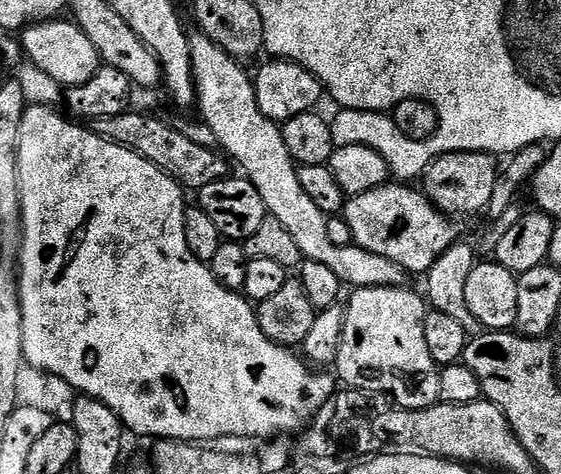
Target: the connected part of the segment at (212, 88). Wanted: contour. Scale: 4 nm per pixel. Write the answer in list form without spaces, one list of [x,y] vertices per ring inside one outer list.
[[[201,31],[191,36],[190,46],[196,109],[197,112],[202,112],[199,113],[201,120],[212,127],[212,131],[216,131],[221,152],[233,164],[235,161],[242,168],[239,170],[254,184],[256,191],[260,191],[260,199],[264,199],[267,214],[280,219],[280,223],[288,227],[303,258],[324,263],[324,267],[331,268],[346,287],[367,289],[389,285],[405,286],[408,274],[396,263],[392,263],[392,259],[384,259],[384,255],[372,255],[356,244],[336,247],[336,243],[332,243],[332,239],[328,237],[328,215],[320,211],[316,203],[312,203],[312,198],[300,185],[298,165],[292,159],[288,146],[284,144],[281,124],[268,119],[268,115],[260,111],[254,82],[251,74],[242,70],[245,69],[243,62],[232,59],[228,51],[221,49]]]

